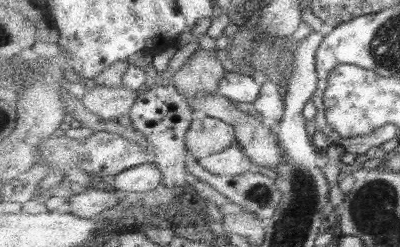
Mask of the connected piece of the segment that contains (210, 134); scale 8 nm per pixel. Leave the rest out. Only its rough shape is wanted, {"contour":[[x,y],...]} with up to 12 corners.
{"contour":[[210,116],[186,134],[196,159],[235,142],[235,126]]}

